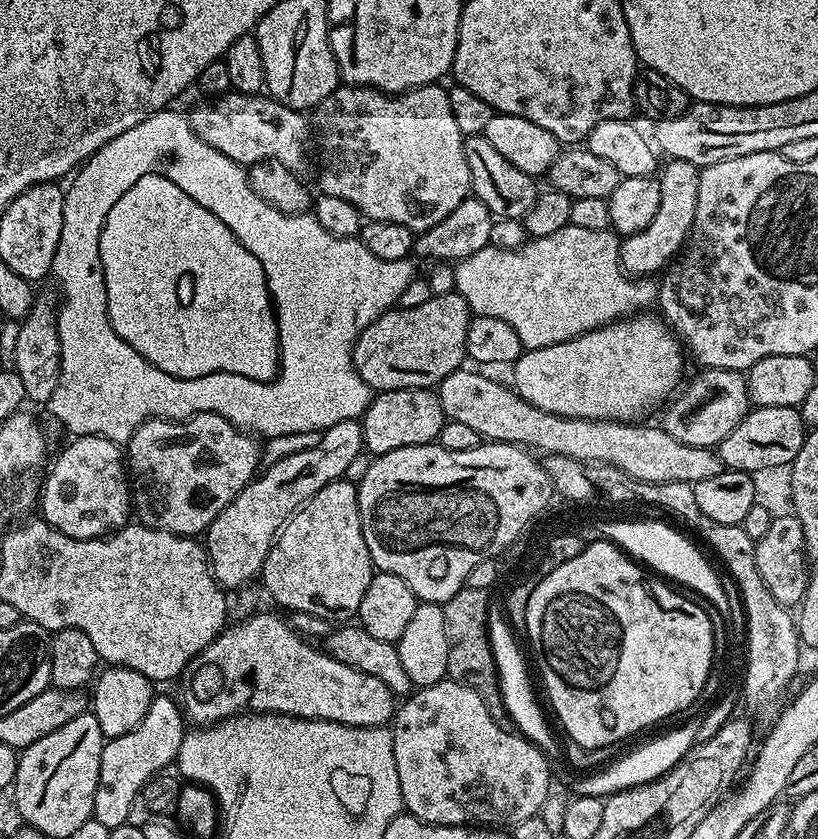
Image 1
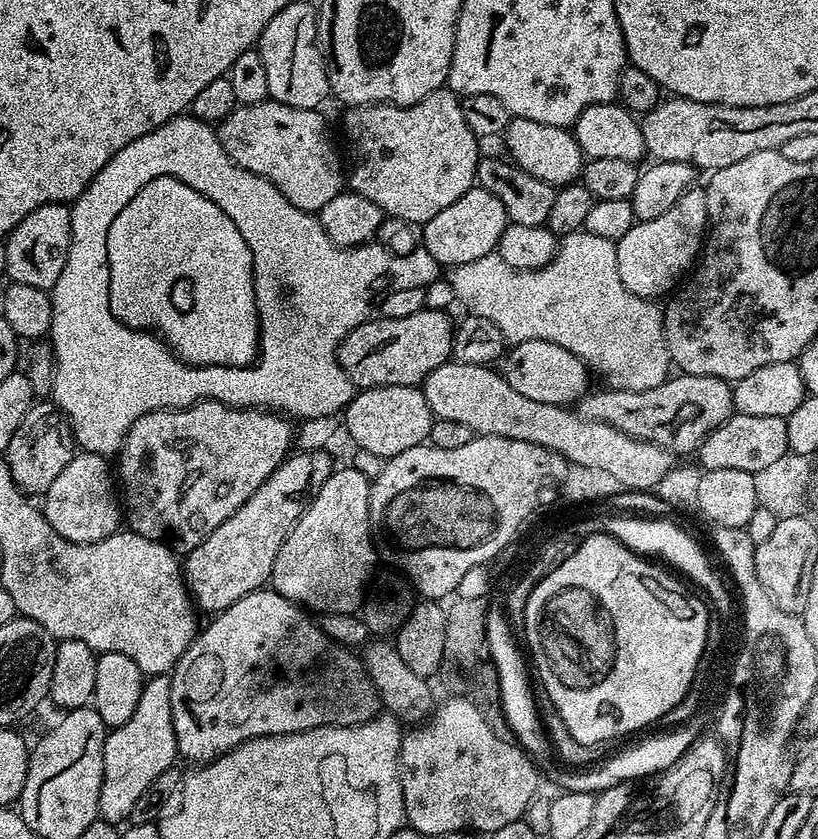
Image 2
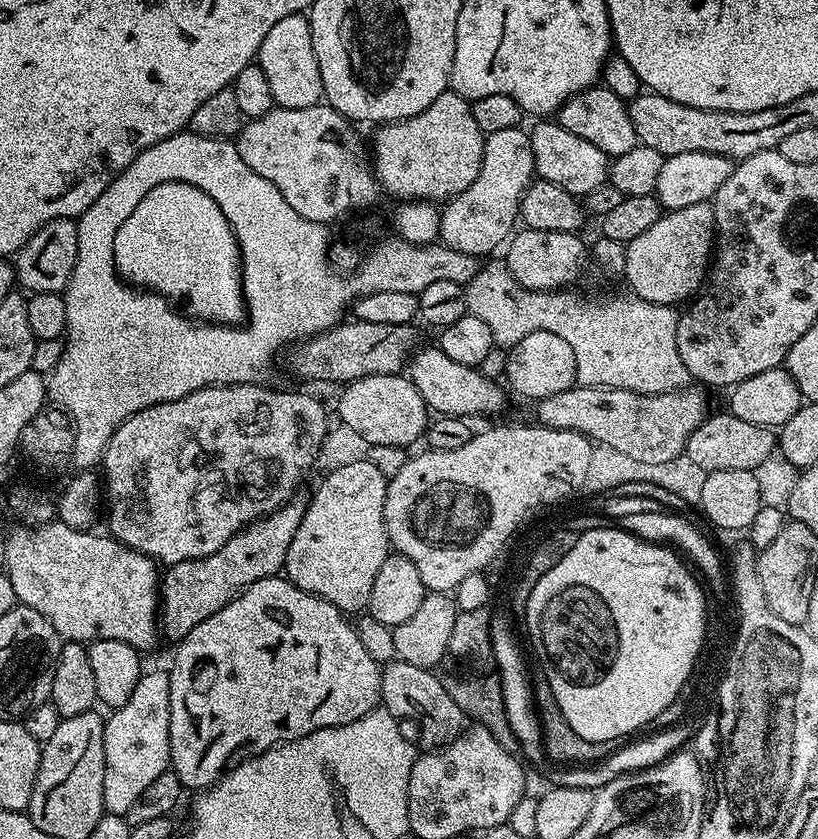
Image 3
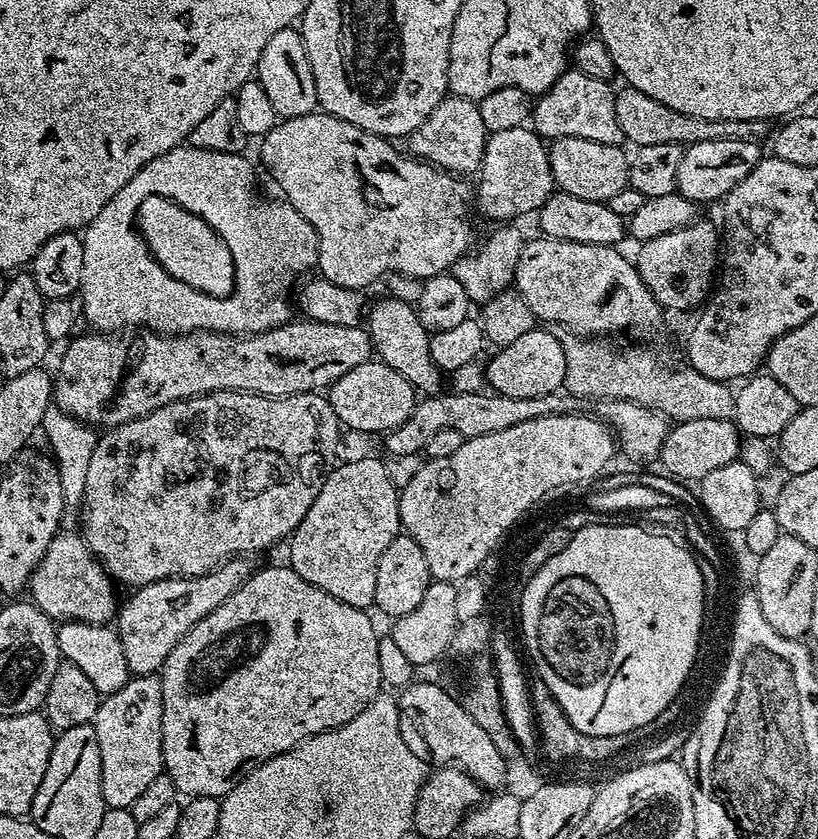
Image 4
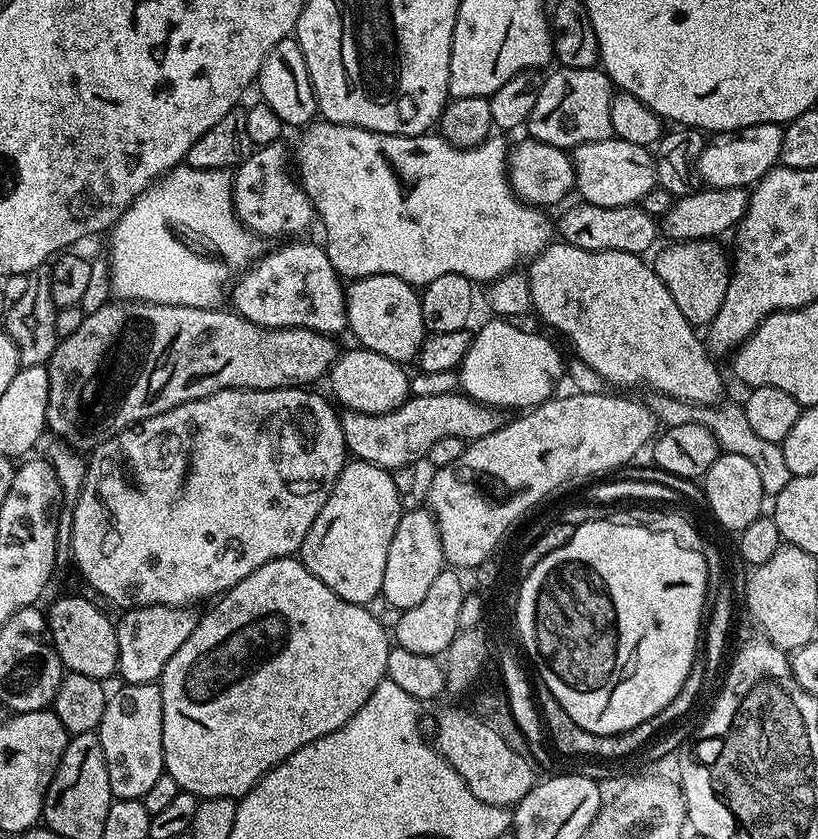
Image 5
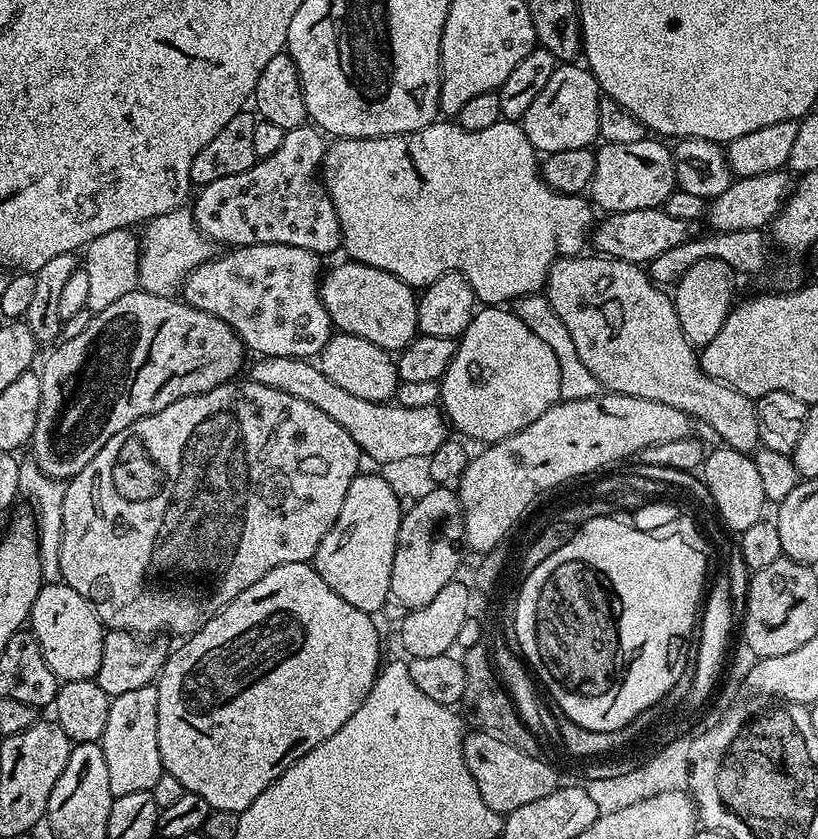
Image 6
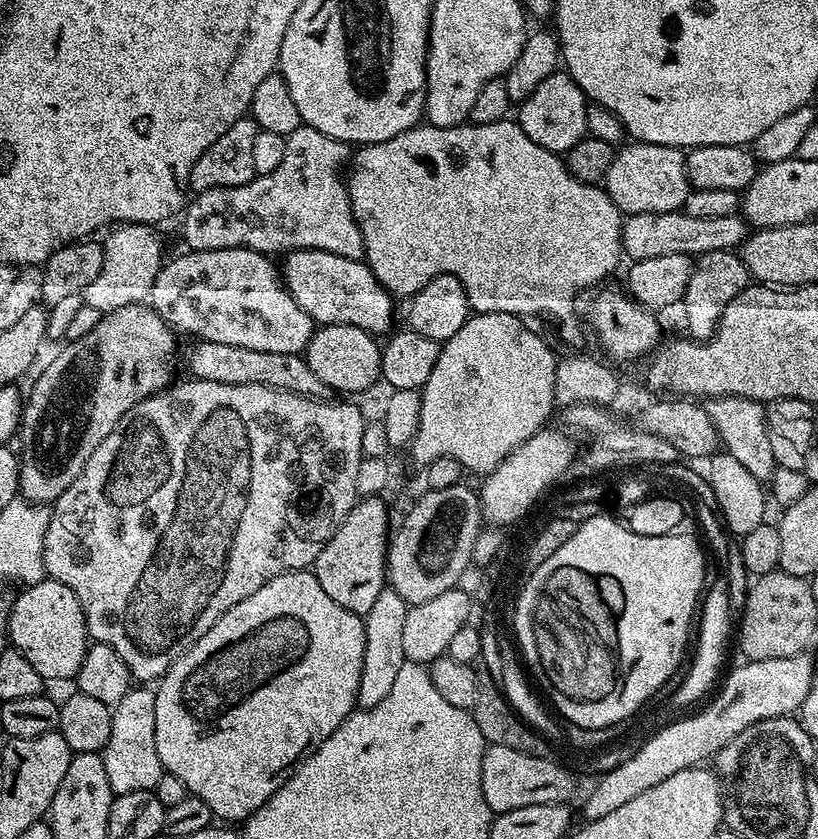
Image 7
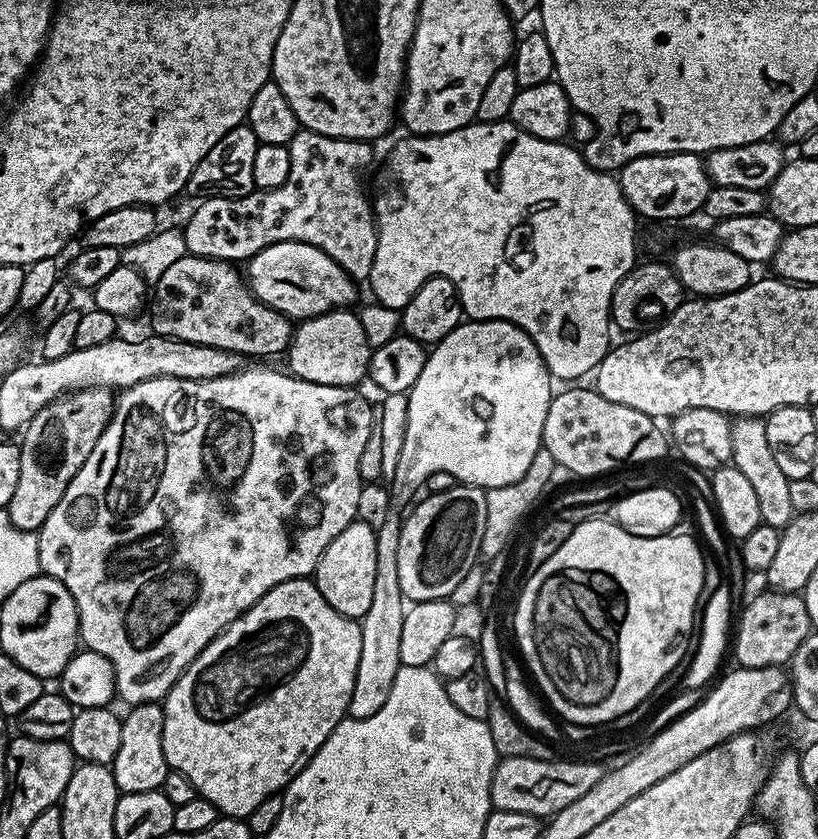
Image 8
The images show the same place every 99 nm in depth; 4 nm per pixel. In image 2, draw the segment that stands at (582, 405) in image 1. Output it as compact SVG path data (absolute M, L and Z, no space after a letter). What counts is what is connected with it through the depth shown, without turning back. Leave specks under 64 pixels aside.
M535 340L517 344L507 353L503 364L502 374L508 379L510 386L514 386L514 390L518 390L518 394L523 394L525 398L534 398L534 402L572 406L590 388L588 367L574 354L570 354L570 350L554 346L554 342Z

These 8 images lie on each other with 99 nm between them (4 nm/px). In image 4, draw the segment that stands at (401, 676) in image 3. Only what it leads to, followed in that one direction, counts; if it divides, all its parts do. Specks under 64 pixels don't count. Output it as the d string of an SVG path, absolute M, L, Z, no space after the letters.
M417 679L411 684L404 685L398 692L398 703L405 713L417 712L420 724L424 727L424 740L428 743L428 752L440 766L455 766L463 772L468 772L485 789L491 790L505 783L508 767L498 754L498 746L490 742L486 730L458 706L454 698L450 698L447 690L439 682L432 684L428 680Z

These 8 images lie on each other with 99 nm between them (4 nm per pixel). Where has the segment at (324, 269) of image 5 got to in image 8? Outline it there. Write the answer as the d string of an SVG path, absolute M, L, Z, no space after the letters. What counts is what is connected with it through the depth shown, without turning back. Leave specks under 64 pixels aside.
M184 255L178 262L171 263L167 267L166 272L154 284L154 291L150 296L150 306L152 302L152 328L151 331L158 336L169 336L170 338L178 338L182 342L198 342L198 346L218 346L222 350L230 350L237 352L242 357L251 358L251 356L276 356L287 353L288 343L292 340L294 331L293 321L287 316L283 316L278 310L274 310L270 306L266 306L260 300L256 299L256 295L249 290L247 279L242 275L235 263L226 260L211 260L210 258L202 258L201 256Z

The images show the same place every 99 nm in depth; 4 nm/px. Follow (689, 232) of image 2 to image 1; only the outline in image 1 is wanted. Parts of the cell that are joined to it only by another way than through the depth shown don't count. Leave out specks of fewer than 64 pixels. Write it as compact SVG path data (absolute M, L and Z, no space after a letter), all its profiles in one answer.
M669 159L668 165L659 173L660 201L658 214L654 214L654 222L633 236L623 237L620 246L620 263L625 272L633 278L648 278L668 265L680 255L680 250L692 231L694 210L698 210L698 178L700 169L690 162Z

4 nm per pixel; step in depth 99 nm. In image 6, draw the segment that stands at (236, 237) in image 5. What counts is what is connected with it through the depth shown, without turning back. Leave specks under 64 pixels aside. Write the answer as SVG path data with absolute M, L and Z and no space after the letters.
M181 206L175 212L155 216L147 221L144 230L139 249L139 283L145 292L171 297L175 293L172 291L183 285L185 276L213 255L213 245L197 228L196 220L187 207Z

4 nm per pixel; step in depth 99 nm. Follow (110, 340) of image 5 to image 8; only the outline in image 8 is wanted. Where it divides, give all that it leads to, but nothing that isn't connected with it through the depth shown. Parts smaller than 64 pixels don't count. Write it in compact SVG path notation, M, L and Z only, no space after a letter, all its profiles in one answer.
M93 386L90 388L79 388L76 392L67 392L65 396L58 396L54 402L50 402L42 410L38 410L38 414L34 414L34 418L29 422L28 427L23 429L22 437L24 436L24 440L21 439L19 441L22 474L18 478L18 486L14 489L14 498L10 498L7 507L10 522L13 523L13 526L18 531L39 533L40 527L46 522L46 518L50 518L50 510L54 510L54 506L58 506L58 502L62 502L62 494L66 494L66 486L70 486L74 474L78 474L78 470L82 470L82 462L86 462L86 458L90 458L90 450L94 450L94 442L98 442L102 430L106 430L106 426L110 422L113 407L113 393L103 386Z

